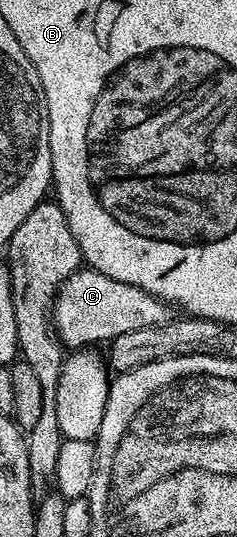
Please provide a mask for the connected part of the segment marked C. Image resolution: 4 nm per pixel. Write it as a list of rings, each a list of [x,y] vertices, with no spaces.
[[[90,266],[80,267],[79,271],[73,273],[64,284],[59,286],[59,293],[55,296],[55,306],[51,309],[51,319],[55,321],[55,332],[59,335],[59,339],[63,341],[64,345],[71,350],[83,350],[88,346],[99,346],[95,344],[101,343],[102,340],[104,340],[104,342],[113,341],[121,334],[130,334],[132,330],[146,330],[149,326],[165,326],[167,322],[172,319],[172,316],[173,312],[167,301],[159,300],[153,294],[141,290],[141,286],[129,286],[129,282],[117,282],[117,278],[109,278],[109,274],[101,274]]]

